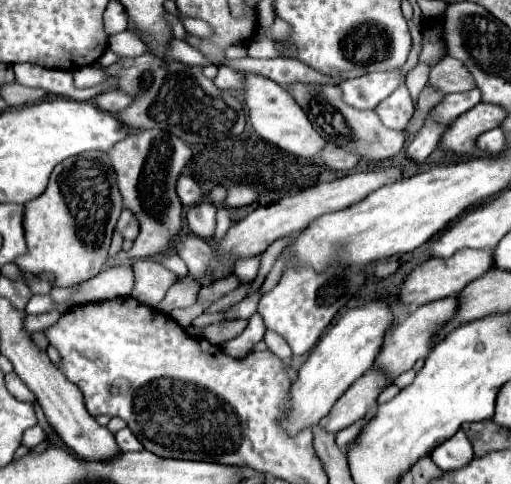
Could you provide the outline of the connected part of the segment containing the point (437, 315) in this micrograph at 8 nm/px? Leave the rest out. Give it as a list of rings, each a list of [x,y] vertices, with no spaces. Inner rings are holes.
[[[447,297],[447,299],[439,299],[439,301],[431,301],[427,305],[417,307],[403,323],[395,325],[393,329],[387,331],[383,347],[375,359],[375,367],[393,383],[401,373],[409,371],[417,359],[425,359],[429,349],[431,349],[431,339],[433,333],[437,331],[437,327],[441,327],[445,321],[449,321],[453,317],[457,309],[457,299],[455,297]]]

